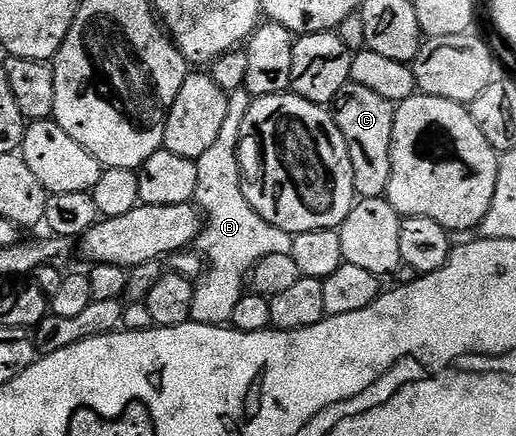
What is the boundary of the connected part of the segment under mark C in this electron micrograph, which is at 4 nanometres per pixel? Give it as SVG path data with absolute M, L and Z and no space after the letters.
M350 82L343 86L343 90L339 90L331 111L333 121L339 126L351 154L357 196L367 200L384 197L389 191L391 178L391 134L395 122L395 105L380 94L367 90L367 86Z

